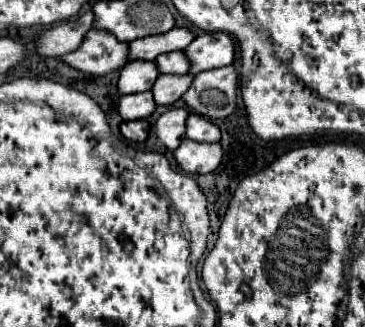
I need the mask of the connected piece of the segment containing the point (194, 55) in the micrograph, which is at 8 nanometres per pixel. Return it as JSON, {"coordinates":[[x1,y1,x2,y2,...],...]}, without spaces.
{"coordinates":[[214,32,214,34,200,34,190,42,188,48,184,48,184,54,190,62,190,74,196,76,204,70,222,68,232,64,234,60,234,40,228,34]]}

